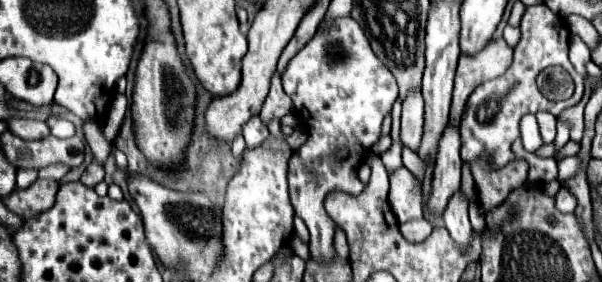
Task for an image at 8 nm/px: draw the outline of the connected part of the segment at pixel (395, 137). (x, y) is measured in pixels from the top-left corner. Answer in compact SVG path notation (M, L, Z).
M398 98L394 102L394 108L391 110L392 126L390 136L392 139L392 145L388 152L384 152L380 158L386 166L388 172L394 172L398 168L402 168L402 142L400 140L400 121L401 121L401 111L402 111L402 100Z

